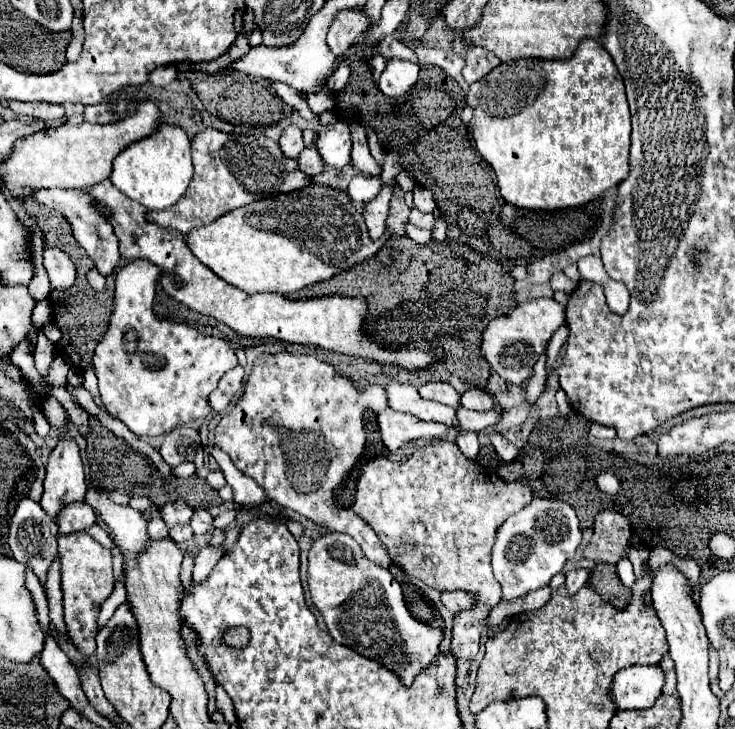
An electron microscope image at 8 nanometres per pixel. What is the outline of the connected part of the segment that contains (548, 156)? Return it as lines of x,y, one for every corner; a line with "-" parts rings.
583,40
569,60
515,60
515,62
505,62
499,64
495,70
491,70
485,78
469,86
469,92
465,96
467,104
473,108
473,120
471,120
471,132
475,138
475,146
479,154
489,162
489,166
497,174
497,184
501,190
501,196
517,206
517,208
529,208
529,210
561,210
561,208
575,208
583,206
595,198
599,198
605,190
621,184
629,176
629,136
631,136
631,114
627,106
627,96
625,96
625,84
623,78
619,76
615,62
611,60
609,52
597,42
597,40

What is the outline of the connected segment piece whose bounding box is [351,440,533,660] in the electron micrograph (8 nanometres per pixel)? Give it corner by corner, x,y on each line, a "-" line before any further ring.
435,440
423,448
417,448
413,456
401,464
387,458
371,460
357,482
357,494
351,508
375,530
379,540
387,546
393,562
399,564
409,576
415,576
442,592
467,590
479,596
481,604
475,608
475,612
457,614
451,636
453,656
457,660
475,660
479,652
479,634
483,630
483,620
489,608
501,600
501,586
491,570
491,548
495,544
495,530
499,530
499,524
503,524
507,516
523,510
531,500
533,496
529,486
519,482
509,484
501,480
495,470
491,472
491,468
467,460
455,442

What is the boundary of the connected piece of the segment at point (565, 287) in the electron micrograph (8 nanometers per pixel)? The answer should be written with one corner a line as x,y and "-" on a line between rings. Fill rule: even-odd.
558,272
553,275
550,280
550,286
554,292
564,291
571,294
579,285
579,282
574,282
567,278
563,272

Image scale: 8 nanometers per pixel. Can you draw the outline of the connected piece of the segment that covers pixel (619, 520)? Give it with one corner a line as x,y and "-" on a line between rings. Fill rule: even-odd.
603,510
595,518
593,538
583,550
583,556
593,564
615,564
619,558
629,554
631,524
615,510

